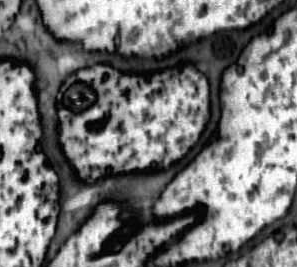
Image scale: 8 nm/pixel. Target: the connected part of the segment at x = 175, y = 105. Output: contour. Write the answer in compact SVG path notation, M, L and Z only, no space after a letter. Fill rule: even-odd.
M192 63L178 69L164 69L150 79L122 73L112 65L94 65L76 75L76 85L70 81L70 85L62 87L62 95L58 95L58 117L62 151L82 181L92 183L110 171L112 175L130 171L160 171L182 159L206 129L210 121L210 85L206 75L200 73ZM80 81L94 89L94 101L70 101L78 97L74 91L82 89ZM68 87L72 97L64 97L64 89Z

